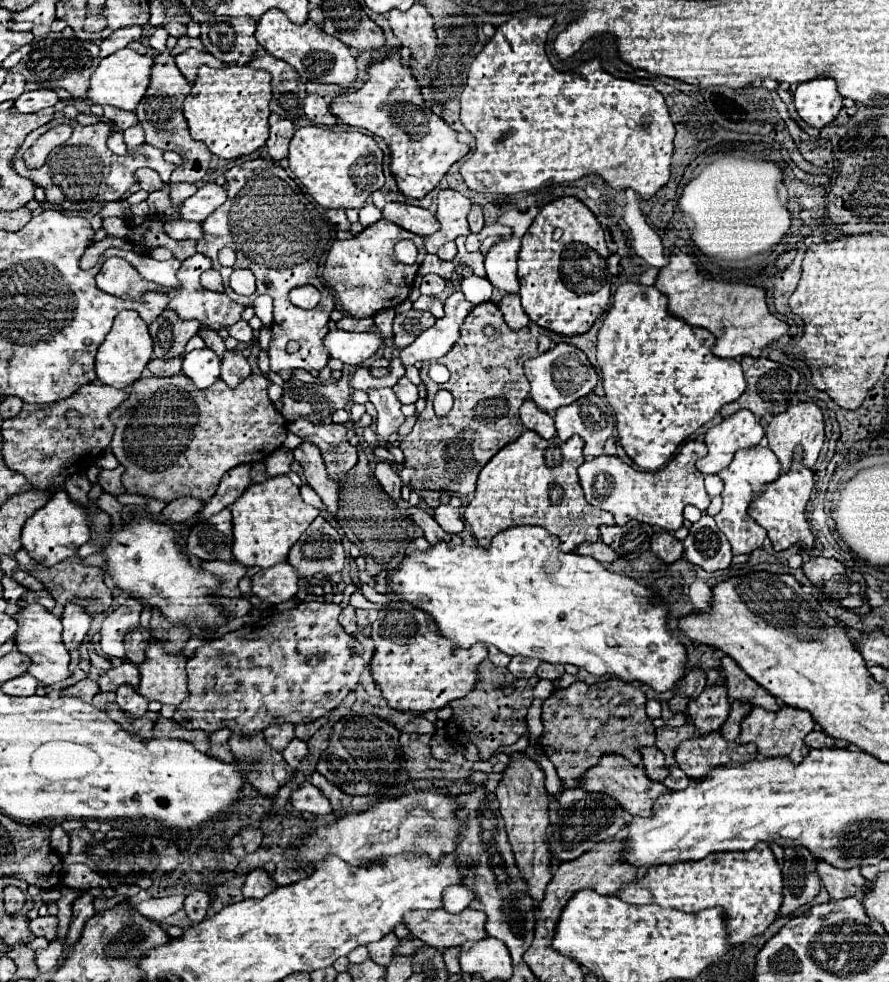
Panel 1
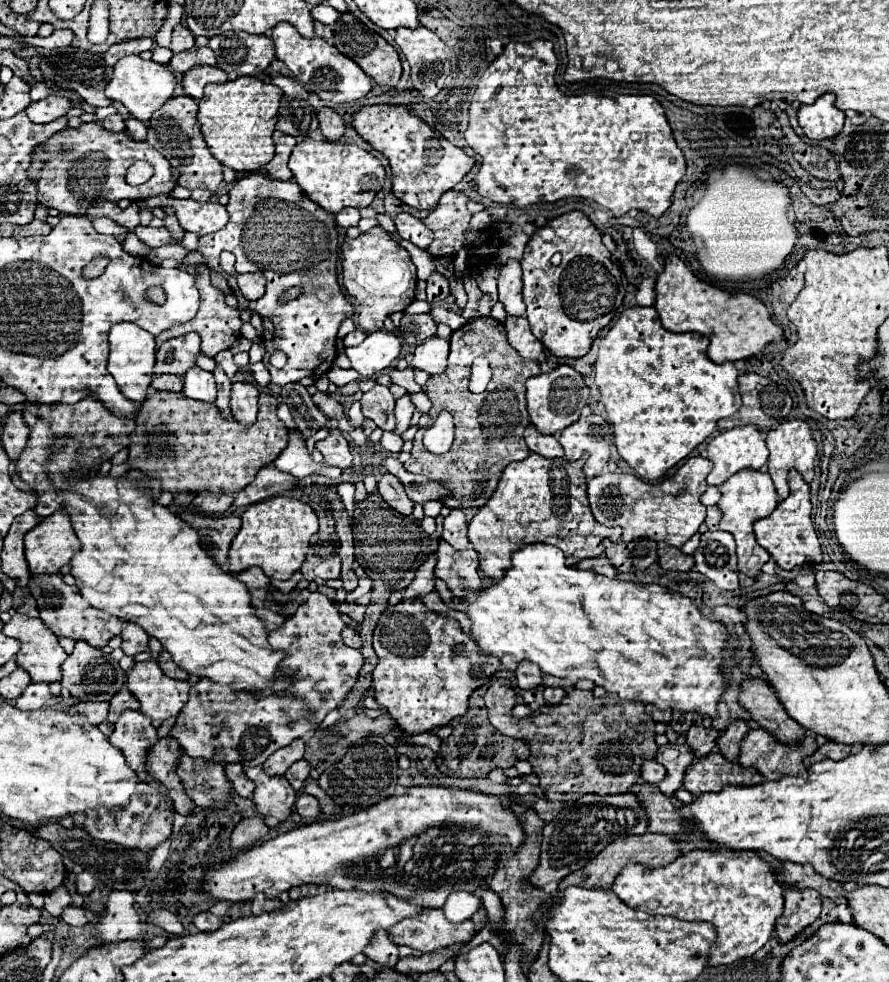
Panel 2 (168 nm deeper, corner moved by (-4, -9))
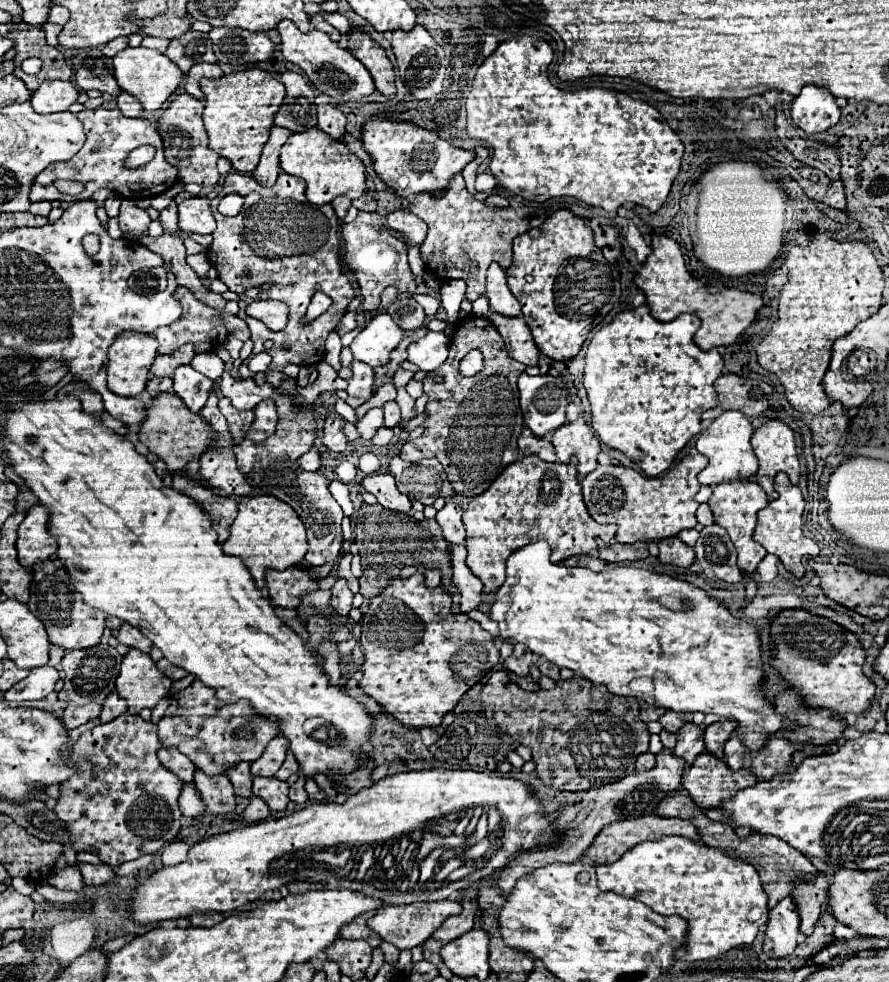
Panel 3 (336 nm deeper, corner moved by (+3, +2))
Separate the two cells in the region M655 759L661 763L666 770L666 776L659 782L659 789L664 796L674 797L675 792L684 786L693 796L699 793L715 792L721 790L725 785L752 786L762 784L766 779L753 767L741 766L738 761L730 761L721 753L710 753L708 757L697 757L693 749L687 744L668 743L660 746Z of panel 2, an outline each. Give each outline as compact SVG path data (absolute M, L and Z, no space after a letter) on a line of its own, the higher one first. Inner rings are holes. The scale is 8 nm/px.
M668 743L660 746L655 759L661 763L666 770L666 776L659 782L659 789L664 796L674 797L675 792L682 786L684 774L689 765L698 762L699 757L687 744Z
M714 752L688 766L682 786L696 797L699 793L721 790L725 785L752 786L764 781L757 769L741 766L738 761L727 760L721 753Z

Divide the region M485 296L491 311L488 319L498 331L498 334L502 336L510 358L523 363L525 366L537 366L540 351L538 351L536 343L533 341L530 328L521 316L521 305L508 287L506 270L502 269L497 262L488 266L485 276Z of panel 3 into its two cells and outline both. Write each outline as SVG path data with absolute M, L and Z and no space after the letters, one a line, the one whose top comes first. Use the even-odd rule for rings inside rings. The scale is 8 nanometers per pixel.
M497 262L488 266L485 276L485 296L491 312L509 318L521 316L521 305L508 287L506 270Z
M490 312L488 317L492 326L502 336L508 355L525 366L538 365L540 351L534 343L530 328L522 316L516 318L503 317L498 313Z

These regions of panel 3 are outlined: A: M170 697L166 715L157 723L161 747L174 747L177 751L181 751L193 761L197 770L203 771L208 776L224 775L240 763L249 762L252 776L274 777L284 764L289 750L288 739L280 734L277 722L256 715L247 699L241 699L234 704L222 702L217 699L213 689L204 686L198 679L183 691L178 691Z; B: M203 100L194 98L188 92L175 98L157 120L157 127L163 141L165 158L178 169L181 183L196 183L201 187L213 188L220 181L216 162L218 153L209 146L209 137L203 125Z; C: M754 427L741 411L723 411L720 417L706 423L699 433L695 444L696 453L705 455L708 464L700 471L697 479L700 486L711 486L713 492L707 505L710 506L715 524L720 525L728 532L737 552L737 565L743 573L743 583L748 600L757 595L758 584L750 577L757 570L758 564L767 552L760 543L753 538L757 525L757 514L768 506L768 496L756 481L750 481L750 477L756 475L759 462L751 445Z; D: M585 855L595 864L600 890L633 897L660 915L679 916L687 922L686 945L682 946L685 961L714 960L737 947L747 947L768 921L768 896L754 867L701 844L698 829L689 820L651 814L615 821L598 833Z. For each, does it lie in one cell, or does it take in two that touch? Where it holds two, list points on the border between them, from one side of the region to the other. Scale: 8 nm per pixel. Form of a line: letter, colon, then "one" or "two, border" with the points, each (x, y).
A: two, border (279, 734), (265, 747), (263, 753), (250, 763)
B: one
C: two, border (749, 479), (719, 482), (711, 486)
D: two, border (700, 843), (686, 836), (667, 835), (655, 840), (643, 840), (611, 863), (595, 864)

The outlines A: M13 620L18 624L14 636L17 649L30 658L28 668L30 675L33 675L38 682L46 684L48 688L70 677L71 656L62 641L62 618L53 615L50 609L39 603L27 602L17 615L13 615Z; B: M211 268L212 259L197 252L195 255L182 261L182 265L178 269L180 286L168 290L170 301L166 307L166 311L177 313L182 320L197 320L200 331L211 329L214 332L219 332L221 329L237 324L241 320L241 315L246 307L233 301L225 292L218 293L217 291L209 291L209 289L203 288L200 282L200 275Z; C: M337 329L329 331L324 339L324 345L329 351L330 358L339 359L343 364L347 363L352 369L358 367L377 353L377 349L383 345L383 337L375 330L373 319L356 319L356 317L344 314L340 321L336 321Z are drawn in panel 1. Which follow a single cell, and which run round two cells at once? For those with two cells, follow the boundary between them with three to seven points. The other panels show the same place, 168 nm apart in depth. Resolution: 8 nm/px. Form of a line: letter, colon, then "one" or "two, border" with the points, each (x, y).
A: one
B: one
C: two, border (337, 329), (348, 331), (374, 329)

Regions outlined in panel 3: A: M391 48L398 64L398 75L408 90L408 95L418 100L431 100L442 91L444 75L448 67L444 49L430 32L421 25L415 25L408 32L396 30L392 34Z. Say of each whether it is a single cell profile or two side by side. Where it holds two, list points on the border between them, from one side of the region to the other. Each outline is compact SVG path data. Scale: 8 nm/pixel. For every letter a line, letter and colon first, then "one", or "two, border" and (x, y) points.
A: one

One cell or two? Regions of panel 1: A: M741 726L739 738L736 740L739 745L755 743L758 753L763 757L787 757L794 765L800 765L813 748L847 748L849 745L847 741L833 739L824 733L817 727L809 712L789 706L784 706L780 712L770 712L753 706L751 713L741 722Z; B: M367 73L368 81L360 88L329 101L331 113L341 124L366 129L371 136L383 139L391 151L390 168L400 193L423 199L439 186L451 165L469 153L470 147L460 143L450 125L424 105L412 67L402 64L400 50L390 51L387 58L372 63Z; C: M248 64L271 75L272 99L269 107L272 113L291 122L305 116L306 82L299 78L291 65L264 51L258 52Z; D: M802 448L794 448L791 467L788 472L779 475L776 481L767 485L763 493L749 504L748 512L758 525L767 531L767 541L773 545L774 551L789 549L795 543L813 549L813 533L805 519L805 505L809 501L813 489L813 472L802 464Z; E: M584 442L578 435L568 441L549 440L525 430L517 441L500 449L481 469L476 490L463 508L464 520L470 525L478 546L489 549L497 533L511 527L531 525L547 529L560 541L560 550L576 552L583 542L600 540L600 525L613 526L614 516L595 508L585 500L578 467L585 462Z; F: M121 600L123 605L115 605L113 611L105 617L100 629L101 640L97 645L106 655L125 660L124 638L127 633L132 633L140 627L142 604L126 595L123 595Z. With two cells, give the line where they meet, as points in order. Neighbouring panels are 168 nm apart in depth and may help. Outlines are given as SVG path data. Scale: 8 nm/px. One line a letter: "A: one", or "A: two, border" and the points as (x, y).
A: two, border (816, 727), (803, 739), (803, 742), (810, 749)
B: one
C: one
D: one
E: one
F: one

